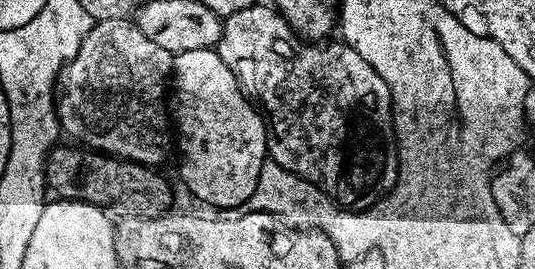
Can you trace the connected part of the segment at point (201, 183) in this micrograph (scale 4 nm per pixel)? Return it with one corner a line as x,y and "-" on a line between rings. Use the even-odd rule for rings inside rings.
191,49
187,53
179,53
173,57
173,70
171,72
171,119
175,124
175,143
181,146
181,175
185,178
185,183
189,186
189,191
193,195
198,195
205,203
210,203
213,207
237,207
248,204
251,193
255,193
255,185
259,181
259,173
263,165
267,162
267,152
265,150
265,120
262,119
260,110
247,98
244,91
237,83
237,78
223,65
223,61
217,56
213,49

